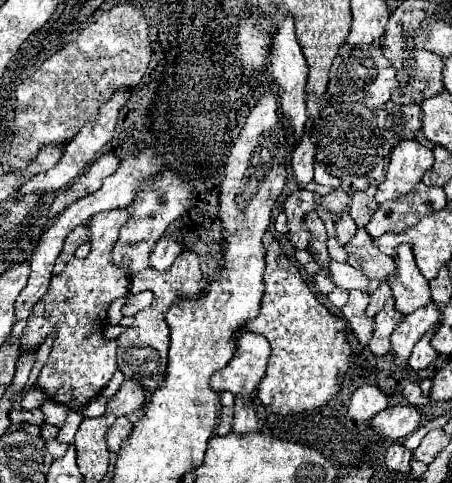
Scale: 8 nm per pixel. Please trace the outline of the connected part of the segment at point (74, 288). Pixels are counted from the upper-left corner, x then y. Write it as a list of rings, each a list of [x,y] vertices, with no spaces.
[[[127,208],[99,212],[91,218],[91,254],[85,260],[71,258],[63,272],[51,278],[49,290],[35,304],[21,336],[21,346],[33,350],[35,344],[39,346],[45,342],[49,332],[57,332],[53,352],[39,374],[37,386],[53,402],[65,404],[67,408],[83,408],[91,398],[101,394],[101,390],[117,370],[117,344],[115,340],[105,340],[103,330],[107,326],[109,304],[129,292],[129,274],[121,272],[121,268],[111,262],[111,250],[117,242],[119,228],[125,226],[125,220],[129,220]]]

